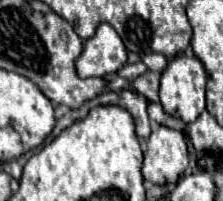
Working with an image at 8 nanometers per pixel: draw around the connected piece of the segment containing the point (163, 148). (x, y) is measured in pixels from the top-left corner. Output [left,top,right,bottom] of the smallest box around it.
[142,126,188,184]

